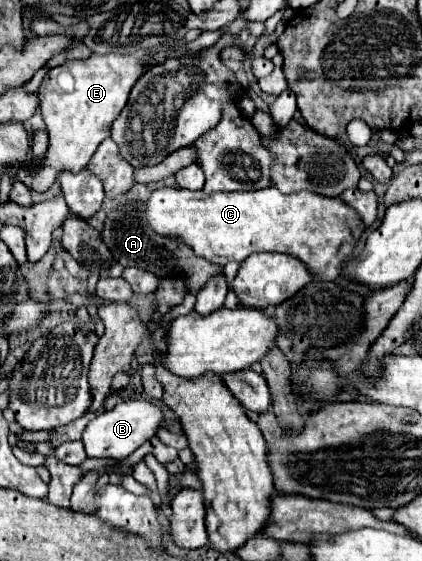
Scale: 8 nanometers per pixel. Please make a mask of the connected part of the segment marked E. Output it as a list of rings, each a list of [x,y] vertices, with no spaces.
[[[144,51],[132,55],[92,55],[82,61],[66,61],[60,67],[48,69],[38,89],[40,113],[50,135],[48,151],[42,157],[32,157],[24,167],[20,167],[16,171],[16,179],[32,191],[44,193],[52,187],[60,171],[82,171],[98,145],[110,137],[112,121],[126,105],[130,87],[146,69],[142,63],[144,57],[148,57]]]

